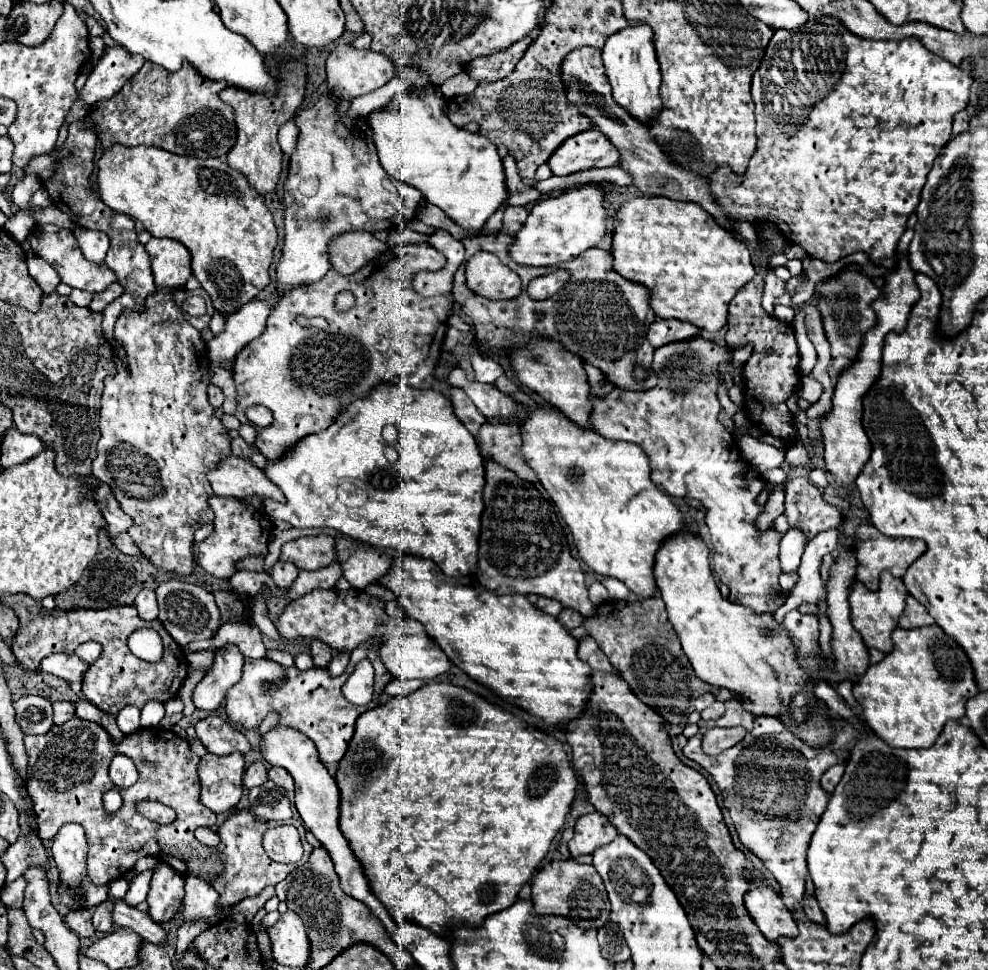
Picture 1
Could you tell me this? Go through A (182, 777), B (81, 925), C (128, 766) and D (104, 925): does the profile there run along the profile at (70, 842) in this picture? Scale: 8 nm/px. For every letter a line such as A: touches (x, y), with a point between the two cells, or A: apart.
A: touches (82, 827)
B: touches (81, 908)
C: apart
D: touches (101, 902)

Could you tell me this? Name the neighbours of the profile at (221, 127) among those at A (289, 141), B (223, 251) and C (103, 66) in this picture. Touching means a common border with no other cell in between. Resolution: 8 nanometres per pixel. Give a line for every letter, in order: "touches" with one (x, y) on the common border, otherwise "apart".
A: apart
B: touches (165, 150)
C: touches (119, 89)

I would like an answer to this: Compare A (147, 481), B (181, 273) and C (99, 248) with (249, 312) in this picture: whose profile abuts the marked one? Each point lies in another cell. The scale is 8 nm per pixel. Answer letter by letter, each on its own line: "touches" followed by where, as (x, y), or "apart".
A: touches (208, 354)
B: apart
C: apart

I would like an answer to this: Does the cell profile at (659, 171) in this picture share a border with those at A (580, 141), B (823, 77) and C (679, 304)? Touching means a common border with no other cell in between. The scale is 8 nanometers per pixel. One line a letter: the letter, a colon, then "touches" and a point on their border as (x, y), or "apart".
A: touches (610, 141)
B: touches (715, 201)
C: touches (693, 202)

